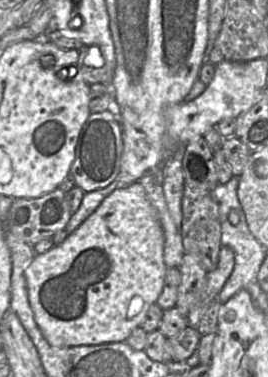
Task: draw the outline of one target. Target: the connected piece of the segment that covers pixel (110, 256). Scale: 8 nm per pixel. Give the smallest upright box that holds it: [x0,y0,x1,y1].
[25,182,167,347]

